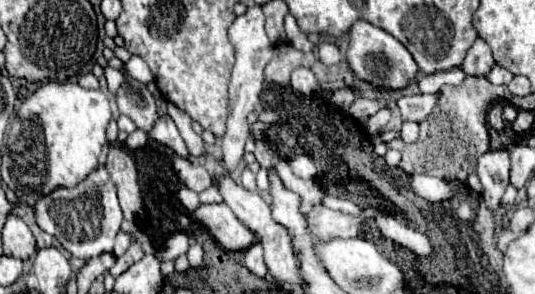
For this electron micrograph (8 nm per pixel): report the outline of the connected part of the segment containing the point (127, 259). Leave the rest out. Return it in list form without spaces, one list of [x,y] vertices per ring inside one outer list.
[[[122,255],[122,257],[116,259],[116,265],[110,269],[110,273],[116,277],[116,275],[120,275],[124,269],[129,268],[132,263],[136,263],[138,259],[140,259],[140,255]]]

